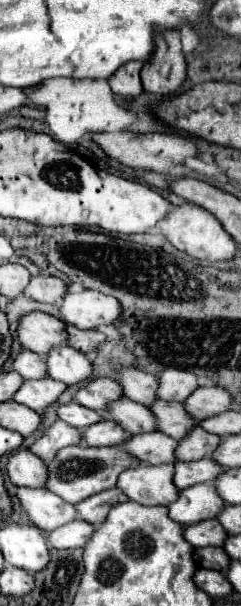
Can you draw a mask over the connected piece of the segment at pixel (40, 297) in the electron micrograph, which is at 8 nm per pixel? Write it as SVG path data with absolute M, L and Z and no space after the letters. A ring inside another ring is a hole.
M38 274L28 282L28 286L24 290L24 296L32 298L32 300L38 300L38 302L56 304L58 300L62 300L64 288L66 288L66 284L60 278Z

